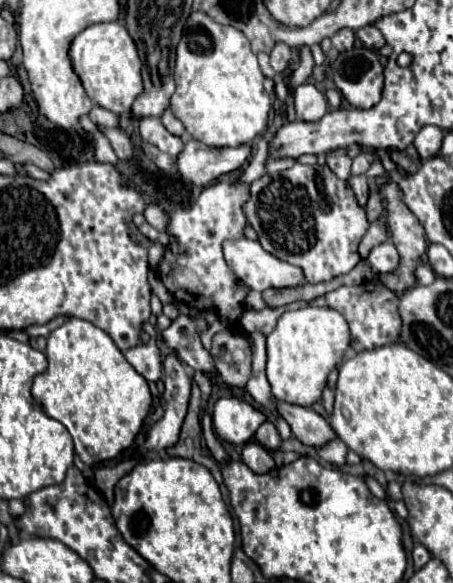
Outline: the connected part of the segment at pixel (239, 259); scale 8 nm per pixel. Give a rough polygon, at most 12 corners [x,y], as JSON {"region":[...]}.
{"region":[[251,239],[225,241],[225,261],[253,291],[305,285],[297,265]]}

